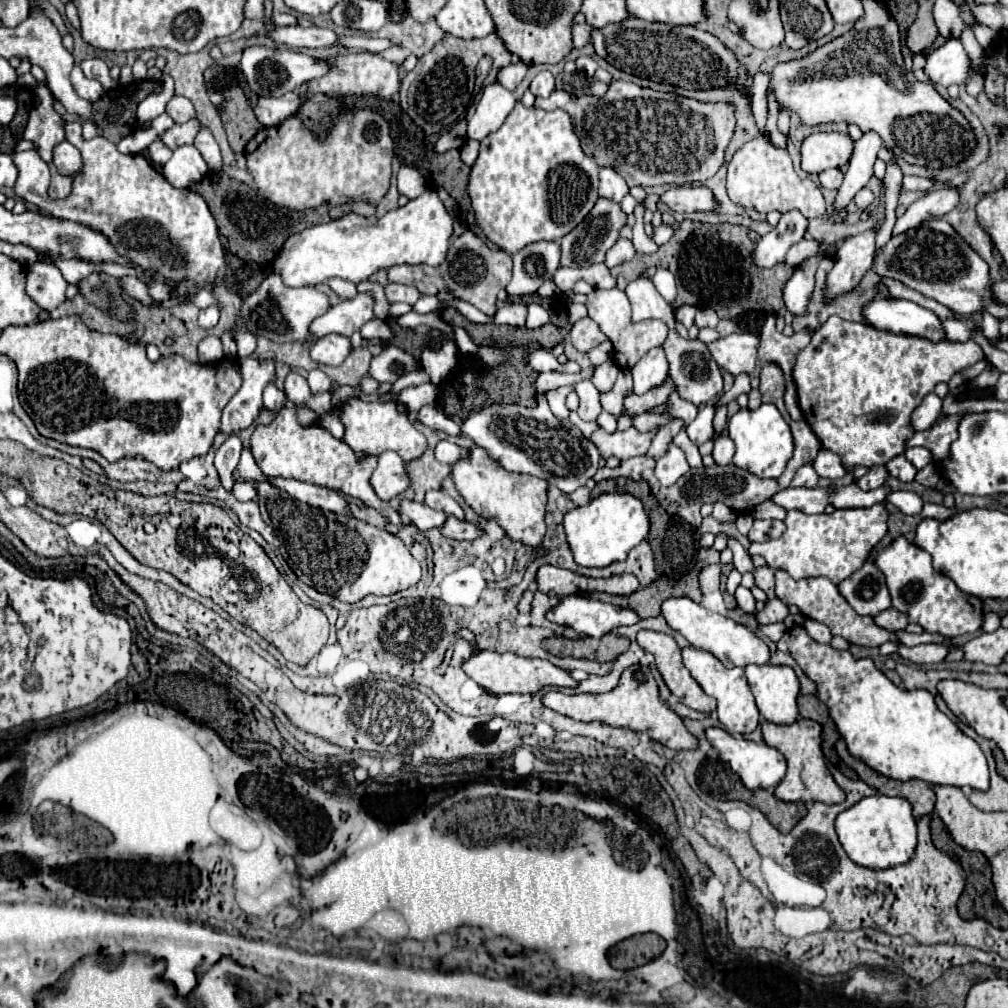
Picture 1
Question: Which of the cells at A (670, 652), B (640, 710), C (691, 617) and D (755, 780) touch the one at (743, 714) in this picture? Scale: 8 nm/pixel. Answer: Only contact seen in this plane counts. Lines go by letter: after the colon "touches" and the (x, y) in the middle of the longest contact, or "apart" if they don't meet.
A: touches (696, 681)
B: apart
C: touches (716, 657)
D: touches (730, 733)

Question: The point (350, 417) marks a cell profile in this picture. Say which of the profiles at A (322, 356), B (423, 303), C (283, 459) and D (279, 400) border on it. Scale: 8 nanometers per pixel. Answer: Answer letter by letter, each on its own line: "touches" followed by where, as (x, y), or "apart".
A: apart
B: apart
C: touches (354, 452)
D: apart

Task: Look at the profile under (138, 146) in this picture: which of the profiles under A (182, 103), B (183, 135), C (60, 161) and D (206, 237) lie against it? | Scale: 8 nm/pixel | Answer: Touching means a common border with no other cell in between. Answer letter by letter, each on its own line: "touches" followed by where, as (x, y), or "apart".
A: touches (170, 117)
B: touches (165, 131)
C: apart
D: touches (128, 153)

